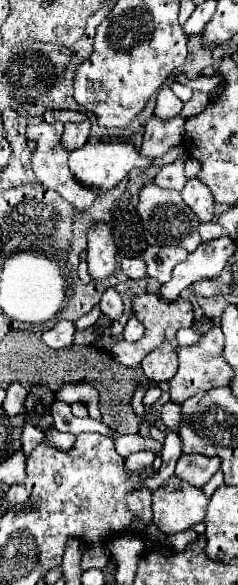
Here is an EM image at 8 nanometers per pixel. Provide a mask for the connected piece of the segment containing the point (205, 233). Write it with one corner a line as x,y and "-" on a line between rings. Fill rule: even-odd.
202,223
200,225
200,237
202,241
212,241
222,235
222,227
218,223

